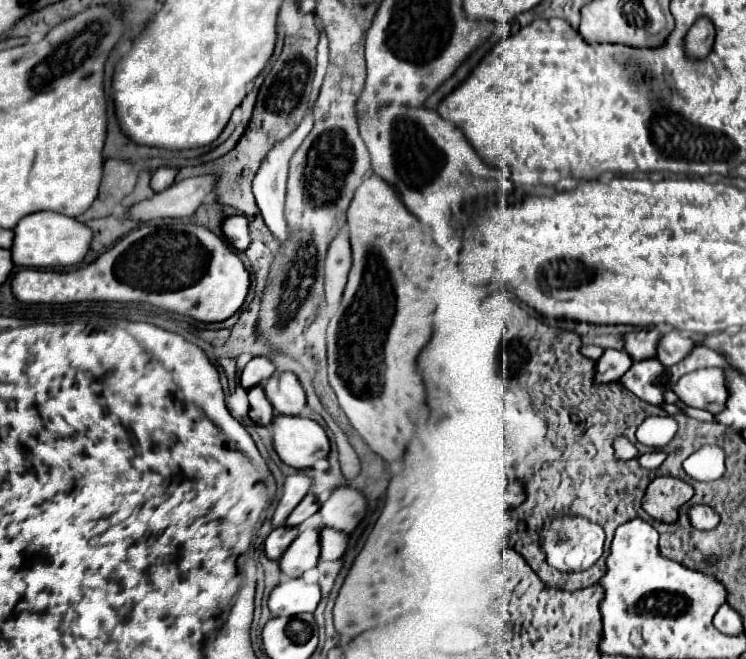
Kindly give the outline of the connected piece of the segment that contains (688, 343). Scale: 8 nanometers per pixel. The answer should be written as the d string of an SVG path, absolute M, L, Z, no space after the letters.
M667 330L657 344L657 360L661 360L665 368L669 368L685 358L691 348L693 340L689 336L683 336L679 330Z

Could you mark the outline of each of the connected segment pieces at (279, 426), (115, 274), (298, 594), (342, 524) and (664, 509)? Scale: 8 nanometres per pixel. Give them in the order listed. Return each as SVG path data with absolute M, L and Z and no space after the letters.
M275 416L271 428L279 458L293 468L309 468L331 450L325 428L311 418Z
M153 220L139 224L95 262L69 270L19 270L11 278L11 292L19 302L149 302L153 306L191 316L201 322L223 322L245 302L249 274L231 248L209 228L199 224Z
M285 578L269 594L269 610L273 616L293 616L315 612L321 600L319 584L309 584L303 578Z
M343 486L337 488L331 494L331 498L321 506L319 516L323 518L323 524L327 528L335 528L351 536L361 524L365 512L367 512L365 496L351 486Z
M671 476L655 478L643 498L645 512L663 522L675 522L679 508L693 496L693 488Z

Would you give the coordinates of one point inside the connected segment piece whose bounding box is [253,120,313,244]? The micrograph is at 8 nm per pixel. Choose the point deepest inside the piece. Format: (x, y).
(269, 185)

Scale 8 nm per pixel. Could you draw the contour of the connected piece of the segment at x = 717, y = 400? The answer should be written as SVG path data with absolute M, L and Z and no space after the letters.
M703 368L681 376L671 386L671 390L685 406L693 406L717 414L725 408L725 400L727 400L727 390L723 380L725 378L719 368Z

